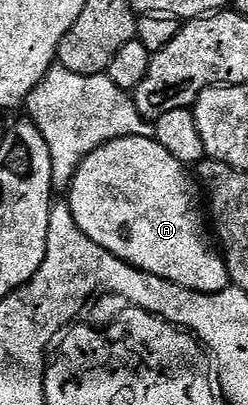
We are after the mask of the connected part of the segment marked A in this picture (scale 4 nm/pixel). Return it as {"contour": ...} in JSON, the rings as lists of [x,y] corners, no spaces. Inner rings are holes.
{"contour":[[[147,137],[116,139],[88,152],[82,159],[85,160],[78,165],[73,184],[69,187],[68,214],[75,220],[78,229],[95,241],[95,245],[107,249],[107,253],[119,257],[132,267],[155,273],[155,277],[163,277],[175,285],[183,285],[183,289],[215,295],[230,286],[225,260],[211,242],[207,230],[207,215],[202,200],[200,203],[193,199],[195,179],[190,172],[190,176],[185,172],[188,171],[186,164],[175,161],[175,157],[171,157],[163,145]]]}

